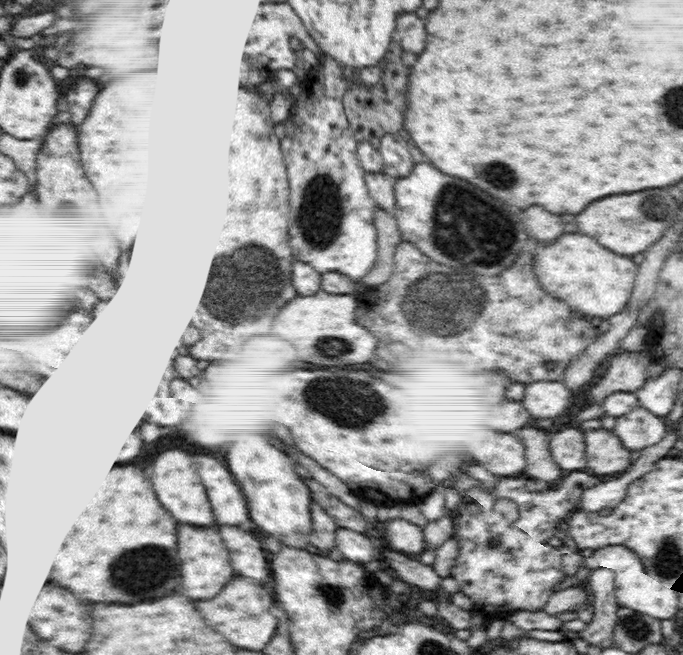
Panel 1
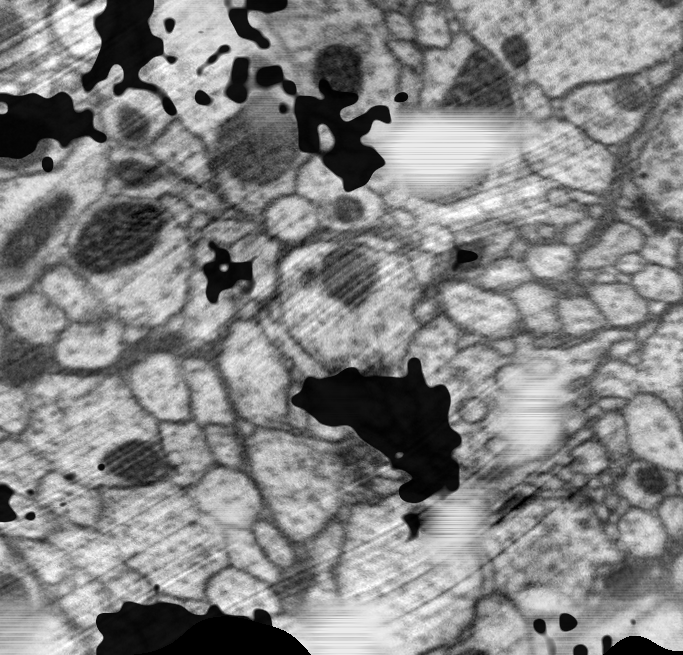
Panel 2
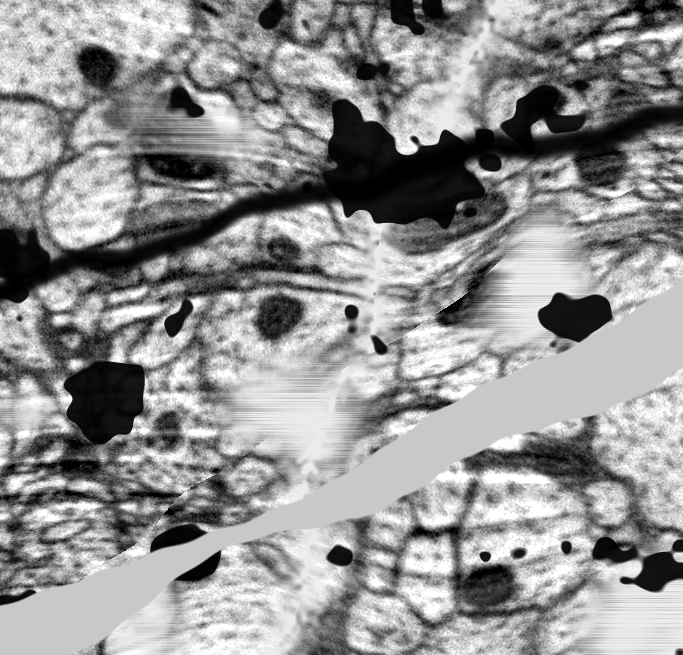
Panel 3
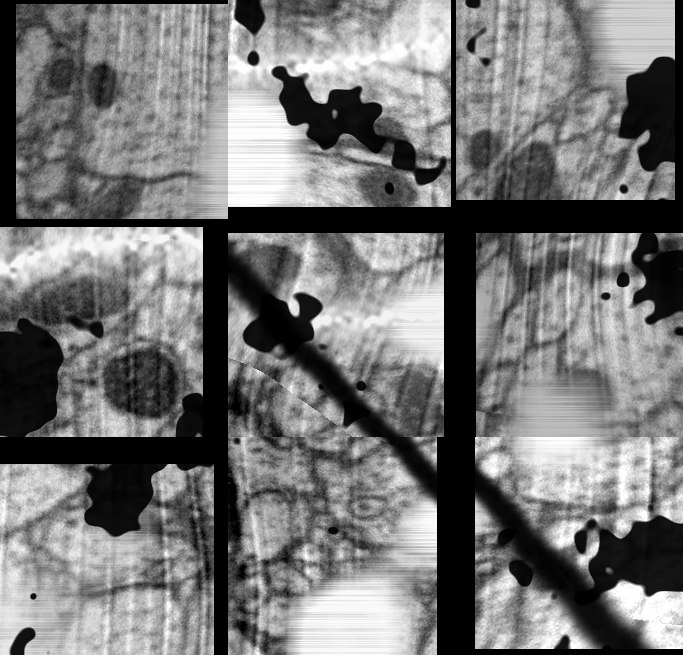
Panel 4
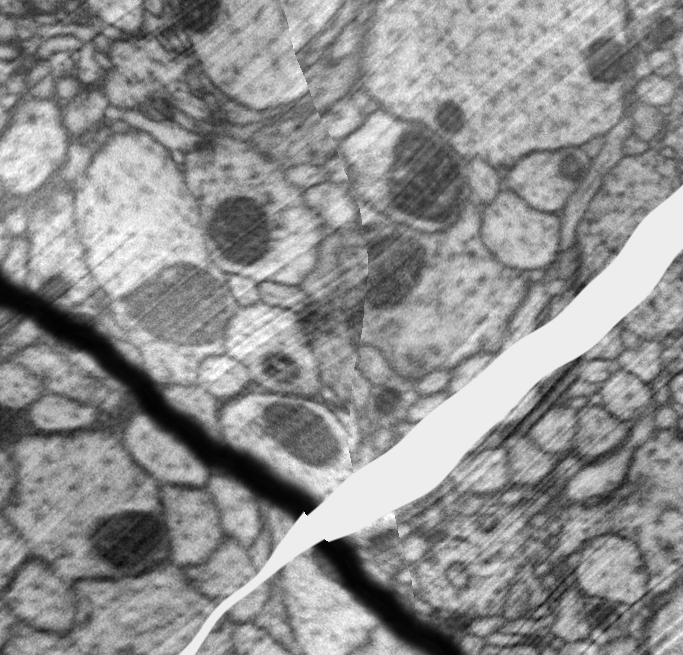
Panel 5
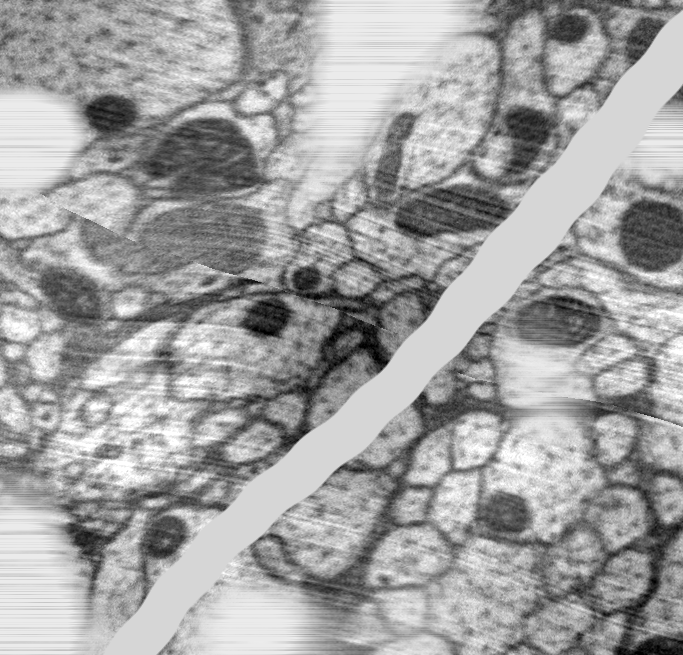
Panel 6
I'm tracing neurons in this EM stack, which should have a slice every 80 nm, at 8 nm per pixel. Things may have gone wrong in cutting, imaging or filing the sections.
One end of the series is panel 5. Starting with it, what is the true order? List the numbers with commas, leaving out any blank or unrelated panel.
5, 1, 2, 4, 6, 3

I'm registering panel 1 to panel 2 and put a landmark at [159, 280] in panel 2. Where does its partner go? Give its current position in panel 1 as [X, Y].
[60, 350]

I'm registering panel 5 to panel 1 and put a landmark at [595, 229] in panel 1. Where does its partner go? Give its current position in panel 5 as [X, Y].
[520, 182]

